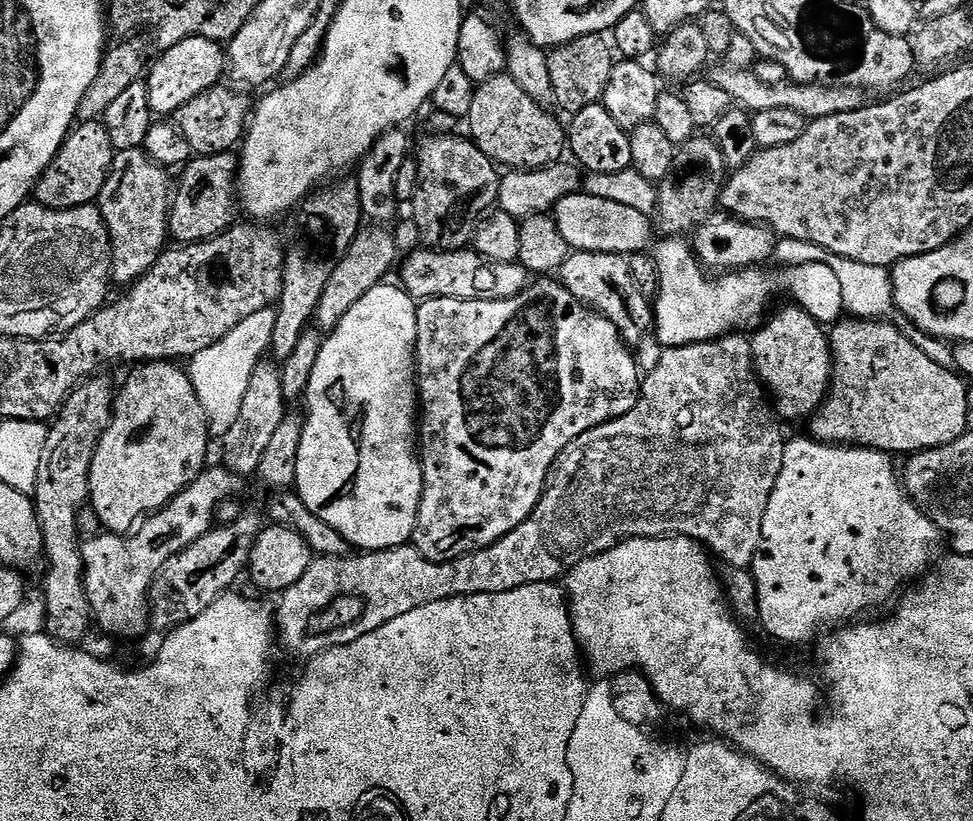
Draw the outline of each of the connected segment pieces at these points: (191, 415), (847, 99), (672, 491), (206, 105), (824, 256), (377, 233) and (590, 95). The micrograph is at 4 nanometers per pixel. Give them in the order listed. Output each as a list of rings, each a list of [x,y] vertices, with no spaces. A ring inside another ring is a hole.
[[[154,360],[145,362],[139,366],[133,367],[128,376],[128,381],[124,384],[124,389],[119,389],[118,395],[114,400],[114,411],[112,414],[112,424],[104,431],[102,438],[98,442],[98,450],[94,454],[94,462],[90,470],[90,506],[98,514],[101,529],[107,530],[112,534],[128,534],[133,531],[145,518],[152,515],[153,512],[161,512],[172,499],[178,494],[182,494],[188,486],[199,478],[200,473],[204,471],[208,460],[208,440],[210,441],[210,425],[206,418],[206,410],[202,402],[198,402],[198,394],[192,385],[192,378],[187,371],[176,362],[167,360]]]
[[[716,68],[707,73],[707,80],[714,86],[726,90],[733,101],[747,112],[758,113],[762,110],[798,110],[805,121],[830,118],[830,114],[850,114],[865,107],[866,93],[863,88],[827,88],[821,84],[798,84],[787,82],[780,85],[767,85],[758,78],[753,70],[744,68]]]
[[[729,334],[720,337],[718,340],[711,341],[706,344],[691,344],[685,348],[664,348],[661,351],[660,361],[653,366],[652,369],[647,369],[646,375],[643,377],[640,386],[640,397],[636,400],[636,405],[630,409],[622,418],[617,420],[611,420],[606,422],[602,426],[598,426],[594,430],[590,430],[586,434],[582,434],[575,442],[566,450],[562,450],[562,454],[556,459],[556,465],[553,466],[552,471],[548,473],[548,484],[544,488],[542,498],[538,502],[538,506],[534,508],[530,514],[530,518],[526,518],[526,522],[522,526],[518,526],[510,534],[506,534],[498,542],[494,542],[490,547],[483,548],[477,552],[471,552],[466,554],[462,558],[457,560],[451,560],[445,564],[439,564],[438,562],[430,562],[426,558],[422,558],[422,554],[416,549],[415,546],[409,547],[408,552],[408,612],[415,614],[418,610],[418,606],[426,606],[430,602],[442,602],[446,598],[458,598],[459,596],[473,596],[474,594],[502,594],[506,590],[514,590],[518,586],[530,586],[531,584],[537,584],[538,582],[546,582],[551,584],[559,581],[561,578],[567,577],[568,573],[572,571],[574,566],[578,566],[578,562],[582,562],[586,558],[591,556],[597,556],[602,554],[606,550],[610,550],[614,546],[621,544],[623,540],[633,540],[639,536],[654,536],[657,538],[675,538],[678,536],[689,536],[691,540],[696,540],[699,544],[704,545],[705,549],[713,557],[721,556],[726,563],[732,568],[744,568],[744,570],[751,569],[754,558],[760,553],[760,543],[762,542],[762,518],[766,518],[766,506],[770,506],[770,494],[774,494],[774,486],[778,482],[778,474],[782,474],[782,454],[784,453],[784,445],[786,443],[786,435],[780,427],[782,427],[781,421],[778,419],[776,412],[773,409],[773,405],[766,399],[765,389],[762,387],[760,380],[757,377],[756,367],[752,360],[752,341],[747,335],[744,334]]]
[[[217,86],[190,98],[186,106],[174,113],[176,129],[190,142],[196,156],[217,156],[223,152],[232,152],[243,141],[254,111],[254,100],[244,92],[235,92],[232,88]]]
[[[798,238],[777,239],[775,263],[780,266],[793,264],[825,264],[834,270],[838,282],[842,286],[844,310],[849,317],[861,320],[891,321],[897,315],[896,299],[892,293],[892,273],[882,266],[866,266],[866,262],[850,262],[850,258],[842,258],[838,254],[830,254],[822,250],[822,246],[814,246],[810,242],[798,242]]]
[[[361,227],[354,242],[350,242],[350,250],[346,250],[346,258],[342,258],[342,262],[338,264],[338,270],[334,270],[333,276],[330,277],[330,283],[326,286],[325,293],[322,294],[322,302],[318,302],[315,327],[324,334],[335,330],[342,322],[342,318],[350,314],[350,309],[364,295],[370,294],[374,286],[385,283],[389,279],[388,271],[392,267],[392,271],[397,267],[401,256],[402,249],[396,245],[396,233],[391,227]]]
[[[611,31],[586,34],[577,40],[559,44],[557,48],[548,52],[548,65],[550,66],[550,82],[554,82],[556,91],[556,104],[564,107],[568,114],[575,114],[586,110],[586,106],[594,106],[603,101],[606,88],[610,86],[610,76],[618,59],[616,40]]]

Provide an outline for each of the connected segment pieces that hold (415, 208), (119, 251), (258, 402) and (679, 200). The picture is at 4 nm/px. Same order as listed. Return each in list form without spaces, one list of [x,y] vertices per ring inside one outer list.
[[[428,134],[418,144],[420,165],[420,186],[416,197],[410,201],[411,215],[414,217],[423,247],[434,248],[438,252],[463,252],[473,243],[477,235],[476,227],[497,207],[502,183],[497,165],[492,163],[473,140],[464,134]]]
[[[143,148],[116,152],[102,186],[98,207],[112,238],[112,280],[131,286],[145,276],[170,240],[168,213],[174,195],[169,169],[156,164]]]
[[[265,358],[260,361],[260,365],[256,367],[250,380],[250,390],[246,392],[246,398],[243,399],[242,414],[238,414],[238,422],[234,422],[234,426],[222,437],[222,444],[224,444],[223,467],[241,478],[256,476],[258,464],[262,462],[262,454],[267,450],[286,414],[280,369],[281,365],[271,359]]]
[[[697,134],[679,145],[675,168],[670,178],[659,181],[660,203],[658,217],[660,224],[668,234],[692,234],[717,211],[720,203],[720,191],[724,189],[730,169],[724,160],[722,150],[715,139],[708,134]]]

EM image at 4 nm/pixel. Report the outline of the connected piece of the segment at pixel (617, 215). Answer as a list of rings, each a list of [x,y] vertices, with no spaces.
[[[586,190],[570,193],[554,209],[554,219],[569,249],[578,252],[619,252],[631,254],[649,251],[652,244],[652,224],[649,213],[610,202],[610,198],[591,196]]]

